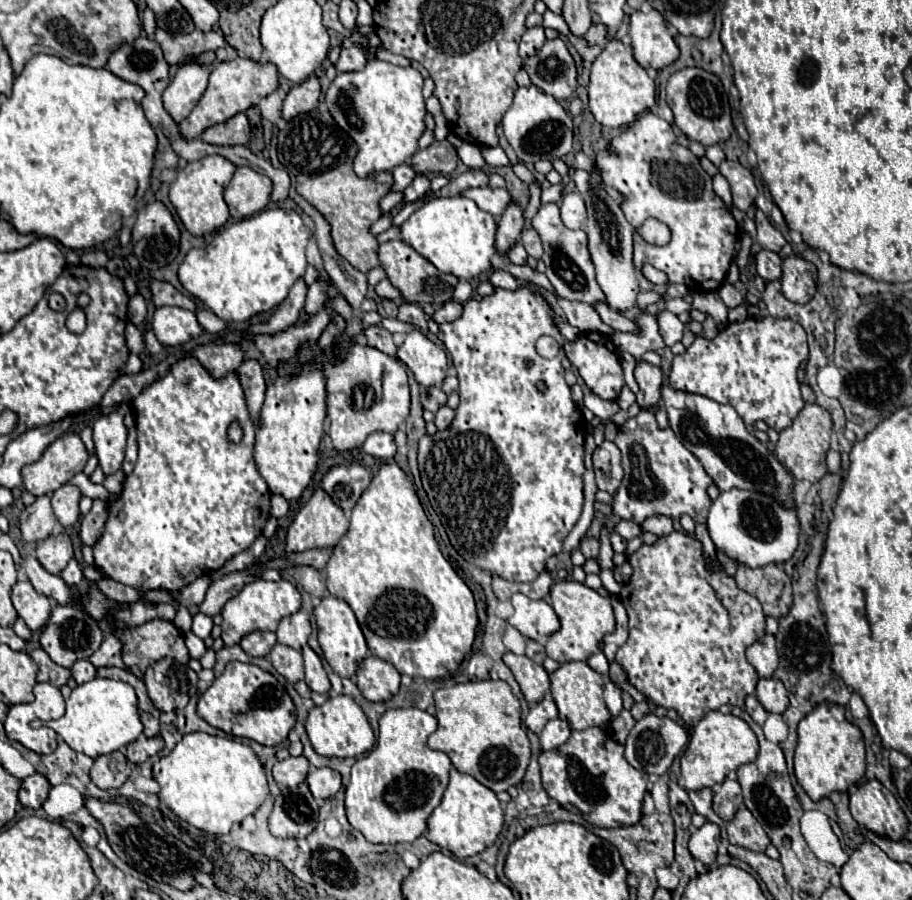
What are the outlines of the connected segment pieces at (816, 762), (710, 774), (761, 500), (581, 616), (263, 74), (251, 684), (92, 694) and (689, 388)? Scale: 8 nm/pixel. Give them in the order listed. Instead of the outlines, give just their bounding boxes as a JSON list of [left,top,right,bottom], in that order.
[[794,704,866,802],[678,712,758,790],[708,488,800,568],[544,580,616,664],[180,58,278,138],[198,662,296,746],[30,678,144,758],[668,316,808,432]]

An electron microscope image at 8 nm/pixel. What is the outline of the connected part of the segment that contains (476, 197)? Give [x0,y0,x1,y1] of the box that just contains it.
[464,188,512,218]

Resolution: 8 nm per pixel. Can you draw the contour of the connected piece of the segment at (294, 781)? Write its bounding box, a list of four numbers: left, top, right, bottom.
[272,756,308,786]

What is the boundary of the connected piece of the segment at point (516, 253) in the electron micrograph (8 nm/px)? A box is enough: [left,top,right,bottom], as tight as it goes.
[508,242,528,266]

